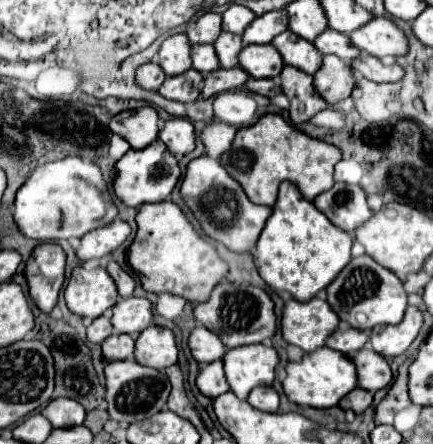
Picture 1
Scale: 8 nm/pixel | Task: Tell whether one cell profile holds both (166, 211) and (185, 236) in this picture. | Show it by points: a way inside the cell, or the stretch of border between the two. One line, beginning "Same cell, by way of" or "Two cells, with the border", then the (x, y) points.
Same cell, by way of (175, 223)

